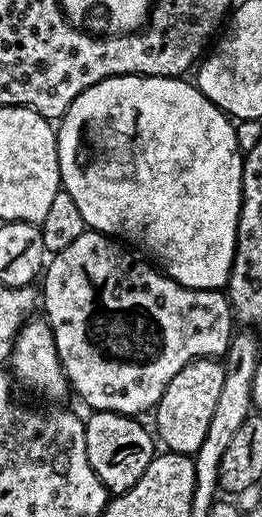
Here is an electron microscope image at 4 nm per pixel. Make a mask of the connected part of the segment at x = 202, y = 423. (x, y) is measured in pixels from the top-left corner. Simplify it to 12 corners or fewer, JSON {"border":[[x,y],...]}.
{"border":[[198,357],[153,410],[164,450],[194,455],[213,420],[222,360]]}

